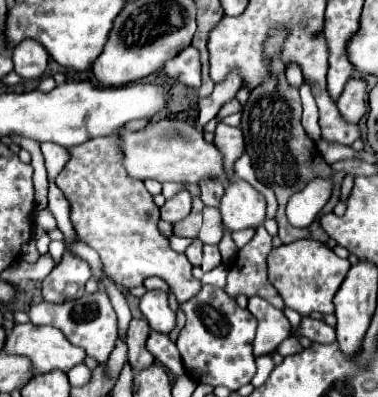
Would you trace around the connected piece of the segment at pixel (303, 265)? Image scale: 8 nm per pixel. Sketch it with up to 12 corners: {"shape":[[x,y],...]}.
{"shape":[[315,239],[269,253],[269,281],[301,317],[333,313],[347,259]]}

